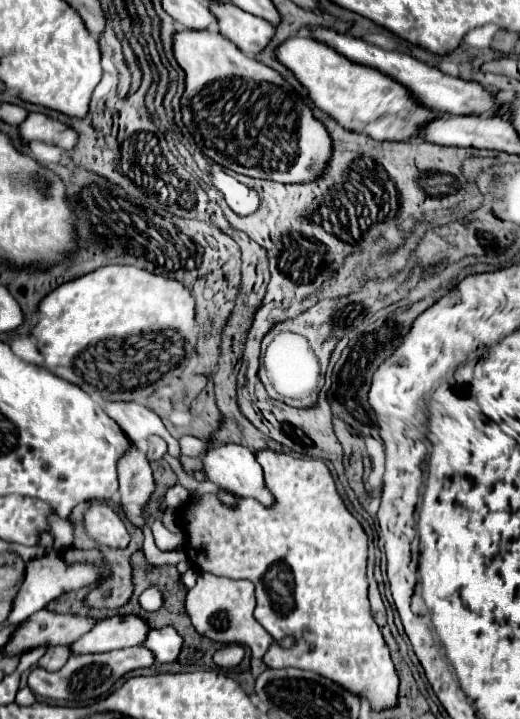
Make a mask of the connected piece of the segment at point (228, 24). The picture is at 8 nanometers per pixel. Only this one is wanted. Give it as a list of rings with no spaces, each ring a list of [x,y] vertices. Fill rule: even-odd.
[[[210,2],[210,10],[214,10],[218,18],[220,32],[230,38],[242,52],[246,52],[246,56],[258,58],[258,54],[274,38],[274,24],[240,10],[232,2]]]

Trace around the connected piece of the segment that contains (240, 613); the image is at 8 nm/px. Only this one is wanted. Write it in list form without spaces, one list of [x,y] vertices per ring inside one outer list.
[[[200,572],[196,586],[186,596],[186,610],[190,614],[190,620],[196,632],[222,644],[232,644],[232,642],[246,644],[248,642],[246,638],[264,638],[262,642],[266,640],[272,642],[270,634],[266,634],[266,630],[252,616],[254,606],[256,606],[254,584],[250,584],[248,580],[216,576],[210,572]]]

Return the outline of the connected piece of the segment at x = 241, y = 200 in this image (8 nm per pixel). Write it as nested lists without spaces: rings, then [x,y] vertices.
[[[214,168],[212,170],[212,182],[214,186],[224,192],[224,198],[228,202],[228,206],[240,214],[240,216],[248,216],[252,212],[258,210],[258,204],[260,204],[260,198],[254,190],[250,190],[248,186],[244,186],[242,182],[238,182],[236,178],[228,176],[224,170],[220,168]]]

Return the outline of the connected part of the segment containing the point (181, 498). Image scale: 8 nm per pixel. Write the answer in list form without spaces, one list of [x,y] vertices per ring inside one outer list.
[[[176,484],[170,488],[170,492],[166,492],[166,504],[170,508],[180,508],[188,500],[188,496],[190,496],[190,492],[182,484]]]

